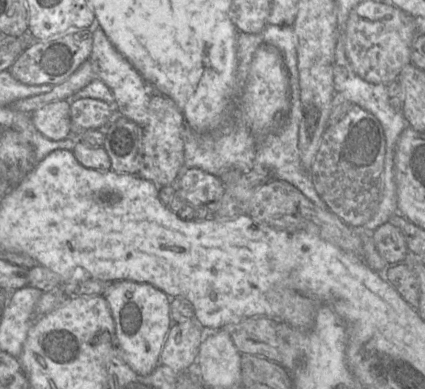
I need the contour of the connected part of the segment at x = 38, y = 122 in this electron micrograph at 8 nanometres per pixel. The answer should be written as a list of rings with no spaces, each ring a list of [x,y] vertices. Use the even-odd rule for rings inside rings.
[[[70,100],[49,102],[31,113],[34,127],[46,138],[60,141],[71,136]]]

